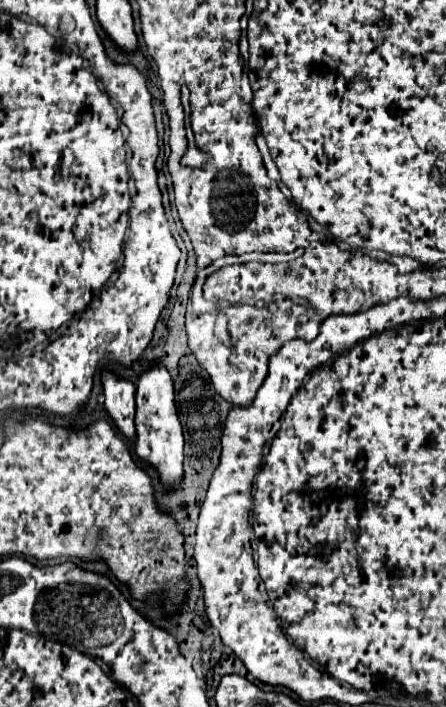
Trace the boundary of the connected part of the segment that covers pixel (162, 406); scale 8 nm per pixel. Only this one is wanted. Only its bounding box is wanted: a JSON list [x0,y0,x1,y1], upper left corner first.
[136,363,184,485]

